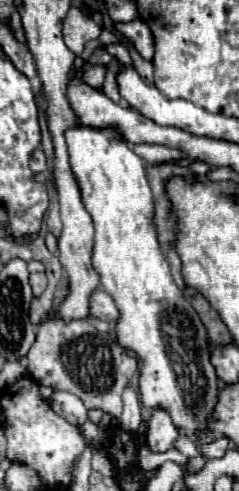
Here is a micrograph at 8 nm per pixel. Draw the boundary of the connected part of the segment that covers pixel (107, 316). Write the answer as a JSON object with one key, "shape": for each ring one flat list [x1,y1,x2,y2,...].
{"shape":[[94,290,90,296,90,314,106,320,106,322,116,322,118,320,118,308,114,300,104,292,104,290]]}

